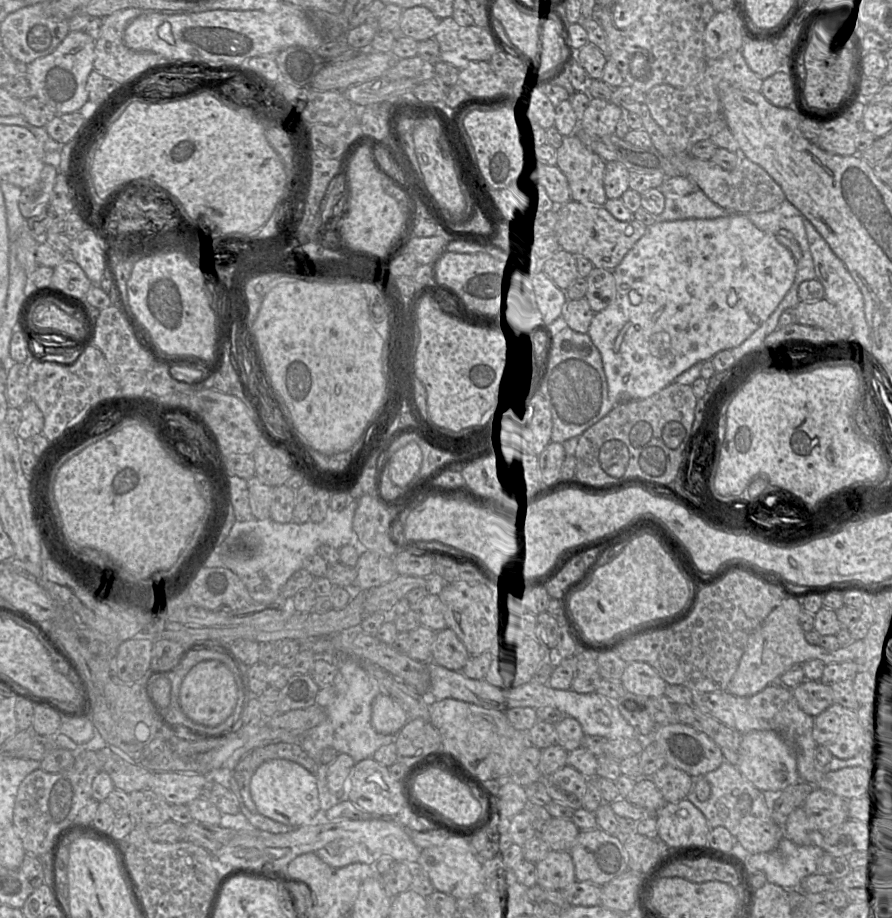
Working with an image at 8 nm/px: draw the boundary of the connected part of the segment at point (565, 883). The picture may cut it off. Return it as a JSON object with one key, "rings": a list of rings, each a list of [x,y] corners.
{"rings":[[[553,851],[536,863],[537,885],[549,890],[563,890],[577,881],[569,851]]]}

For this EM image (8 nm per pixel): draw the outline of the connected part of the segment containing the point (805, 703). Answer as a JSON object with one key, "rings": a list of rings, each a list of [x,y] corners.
{"rings":[[[805,680],[793,688],[792,692],[799,707],[812,717],[834,704],[831,685],[821,681]]]}

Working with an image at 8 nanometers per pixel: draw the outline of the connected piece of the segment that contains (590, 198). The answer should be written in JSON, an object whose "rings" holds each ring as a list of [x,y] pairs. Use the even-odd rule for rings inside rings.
{"rings":[[[576,135],[564,136],[556,151],[556,165],[565,175],[571,199],[592,206],[603,206],[607,201],[603,177],[606,162],[587,148]]]}

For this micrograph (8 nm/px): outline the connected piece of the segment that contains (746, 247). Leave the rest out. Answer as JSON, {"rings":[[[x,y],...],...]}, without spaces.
{"rings":[[[729,214],[715,219],[656,222],[647,227],[645,234],[634,244],[612,272],[615,295],[606,308],[594,313],[587,334],[600,353],[609,397],[614,399],[616,405],[620,402],[647,398],[668,386],[675,377],[692,365],[711,360],[721,350],[732,350],[744,342],[769,318],[789,291],[796,276],[797,265],[792,253],[785,246],[757,228],[745,215]]]}

